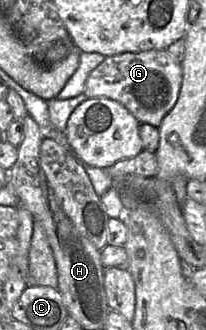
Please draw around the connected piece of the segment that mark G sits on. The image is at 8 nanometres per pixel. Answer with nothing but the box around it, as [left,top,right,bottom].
[84,49,182,128]

